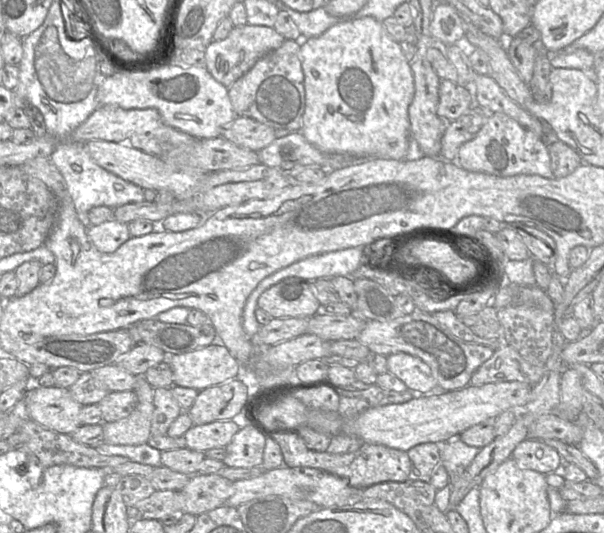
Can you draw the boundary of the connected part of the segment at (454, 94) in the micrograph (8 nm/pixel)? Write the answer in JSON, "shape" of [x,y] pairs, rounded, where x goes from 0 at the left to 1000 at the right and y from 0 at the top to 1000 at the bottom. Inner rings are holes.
{"shape":[[[738,148],[727,159],[727,193],[724,214],[738,227],[750,227],[772,214],[785,195],[778,171],[763,159]]]}

